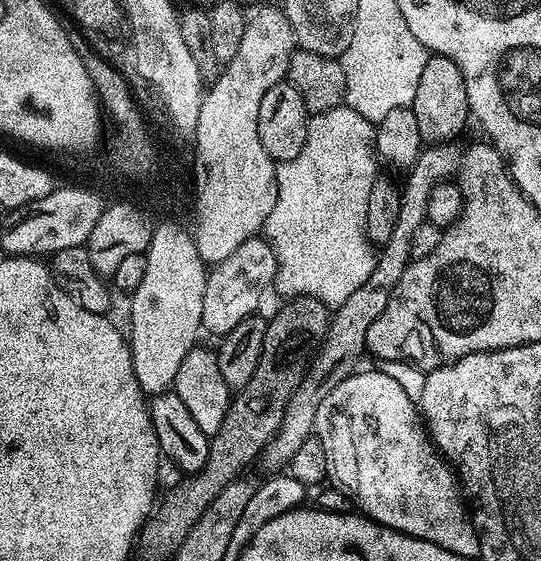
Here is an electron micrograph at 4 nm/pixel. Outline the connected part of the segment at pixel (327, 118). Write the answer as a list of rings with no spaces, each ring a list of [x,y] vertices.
[[[343,106],[333,108],[327,112],[313,113],[307,119],[304,150],[300,150],[300,154],[296,154],[296,158],[281,161],[274,169],[276,182],[278,183],[276,206],[272,206],[272,214],[268,214],[264,229],[264,239],[272,246],[278,263],[273,287],[278,288],[279,294],[284,296],[282,298],[306,297],[308,299],[318,299],[328,309],[333,310],[339,308],[344,302],[348,302],[348,298],[352,294],[356,294],[356,290],[360,290],[360,286],[364,286],[364,282],[368,282],[376,263],[376,248],[366,235],[366,211],[368,210],[368,194],[372,194],[372,186],[379,175],[378,164],[380,165],[379,157],[376,155],[376,128],[372,121],[364,118],[364,114],[356,114],[356,110]]]

